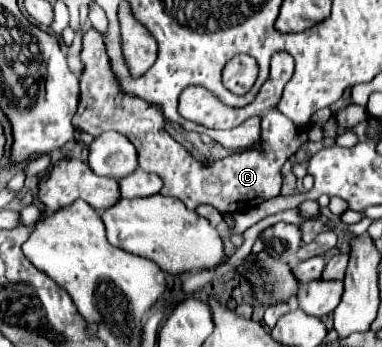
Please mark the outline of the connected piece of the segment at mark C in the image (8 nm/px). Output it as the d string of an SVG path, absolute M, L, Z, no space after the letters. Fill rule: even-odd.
M92 28L82 39L81 58L84 62L83 73L79 77L81 101L73 117L73 125L93 137L105 131L117 131L125 135L137 149L137 161L143 171L157 173L163 179L163 195L177 197L187 209L197 209L199 205L213 205L221 215L231 215L237 211L253 209L267 199L281 193L281 167L283 163L303 145L305 135L297 131L293 121L289 121L277 109L277 101L283 93L285 83L293 75L293 57L285 51L271 57L271 75L261 87L257 99L251 103L253 115L261 117L261 145L258 149L247 149L233 153L213 165L203 165L195 161L179 143L175 143L165 131L166 119L159 106L129 93L121 93L117 79L109 64L102 35Z

